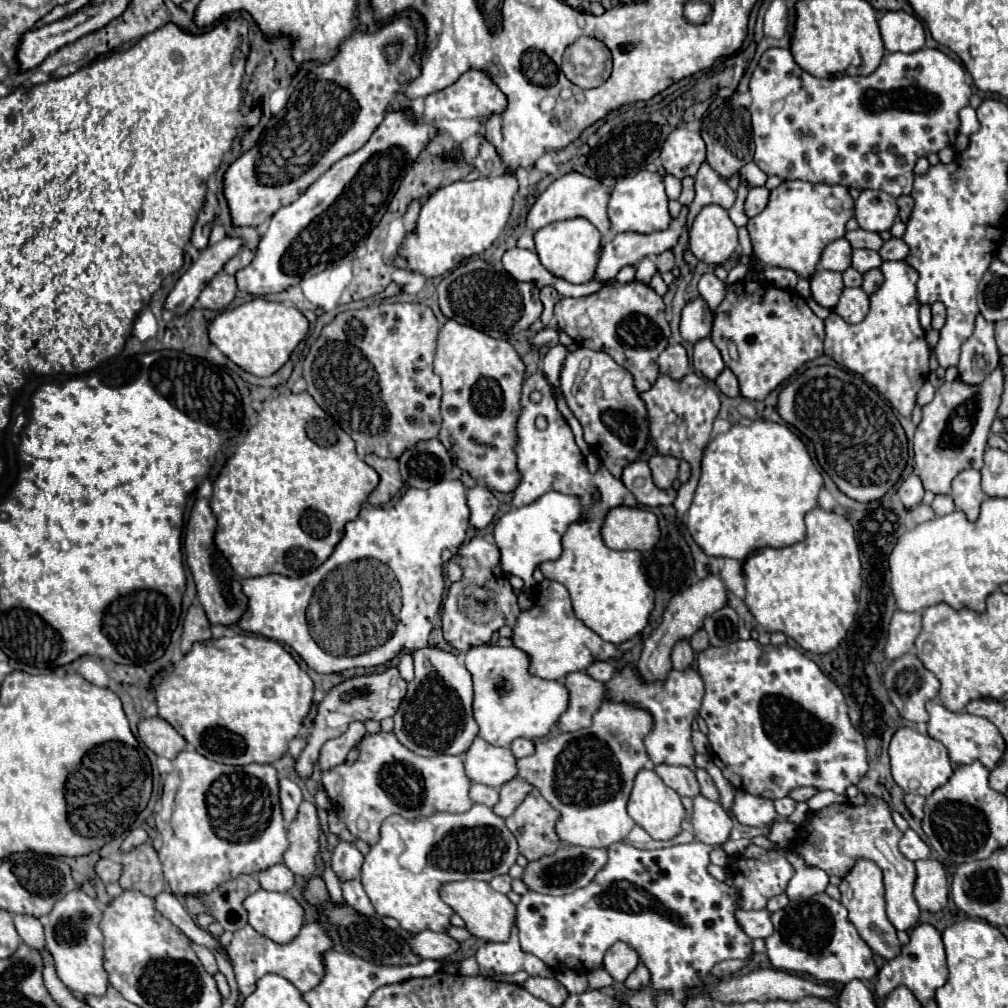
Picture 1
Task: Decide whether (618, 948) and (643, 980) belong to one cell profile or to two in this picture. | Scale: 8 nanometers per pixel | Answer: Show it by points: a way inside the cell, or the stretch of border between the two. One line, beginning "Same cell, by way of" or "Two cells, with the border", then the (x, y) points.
Two cells, with the border (624, 983), (625, 979), (627, 979), (627, 977), (637, 968), (637, 965), (639, 965), (640, 962)

